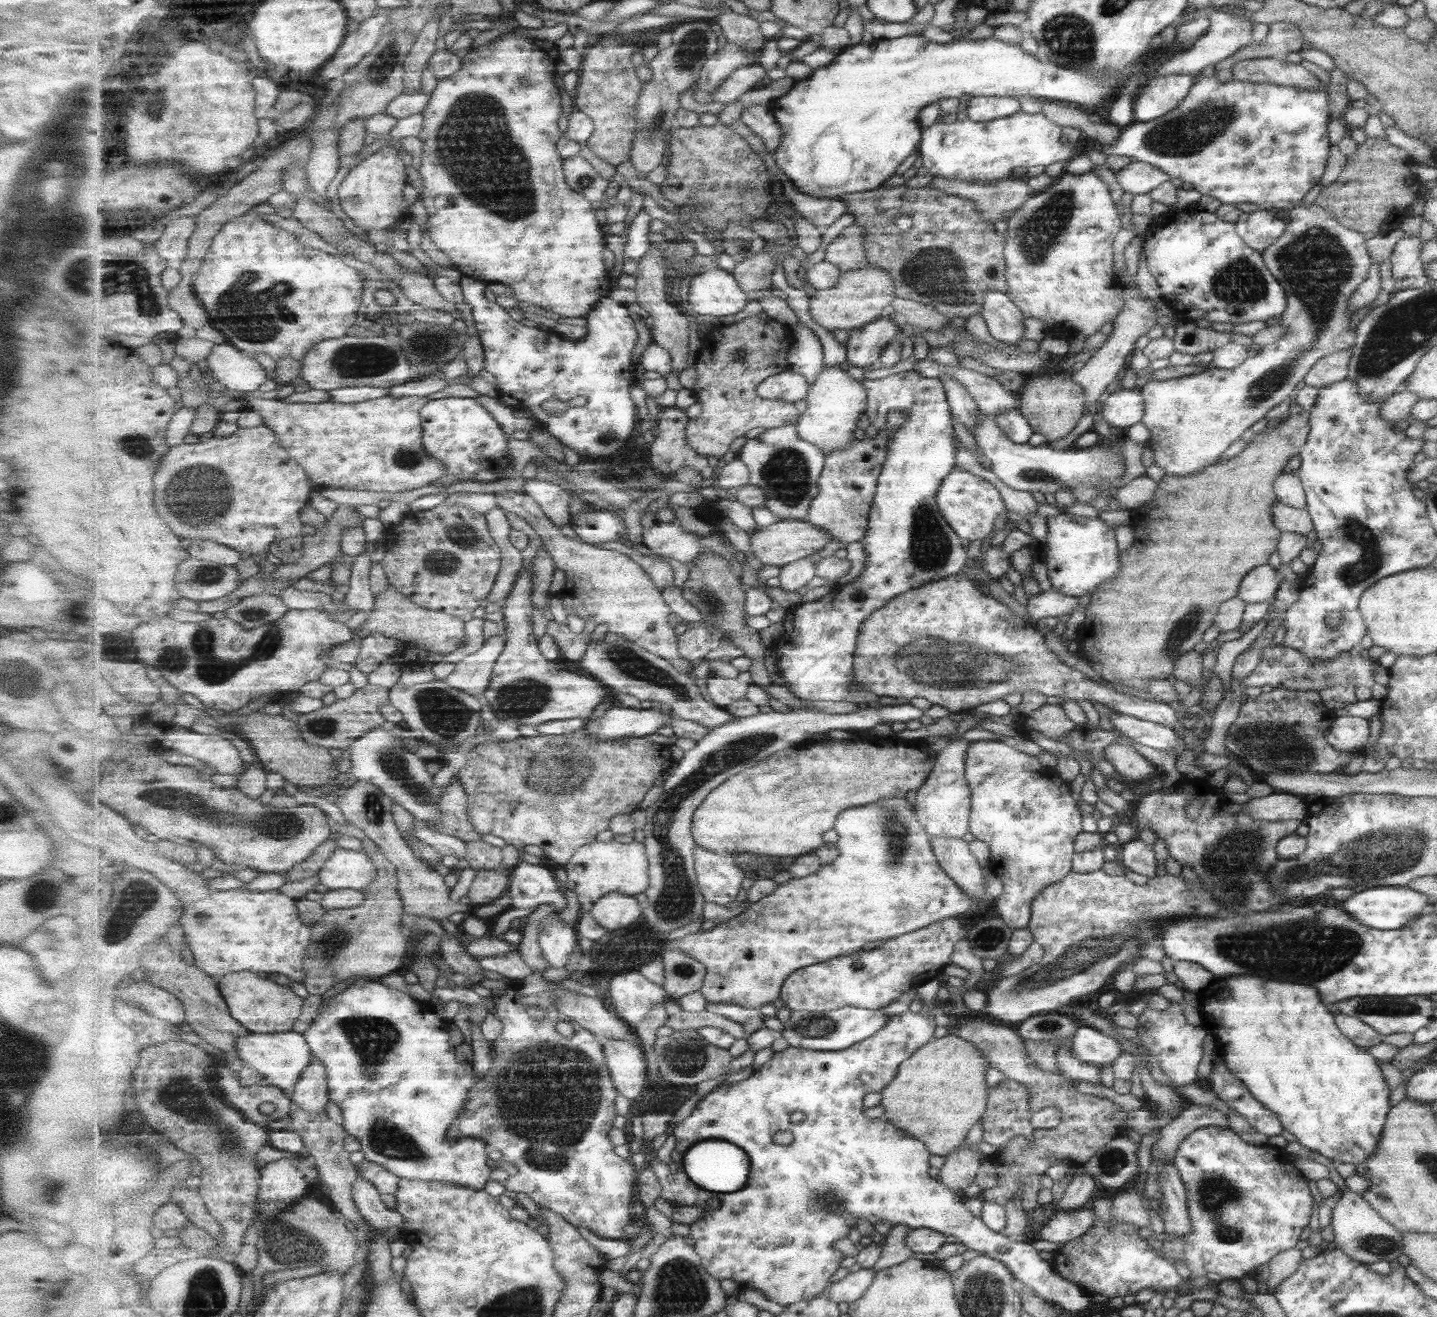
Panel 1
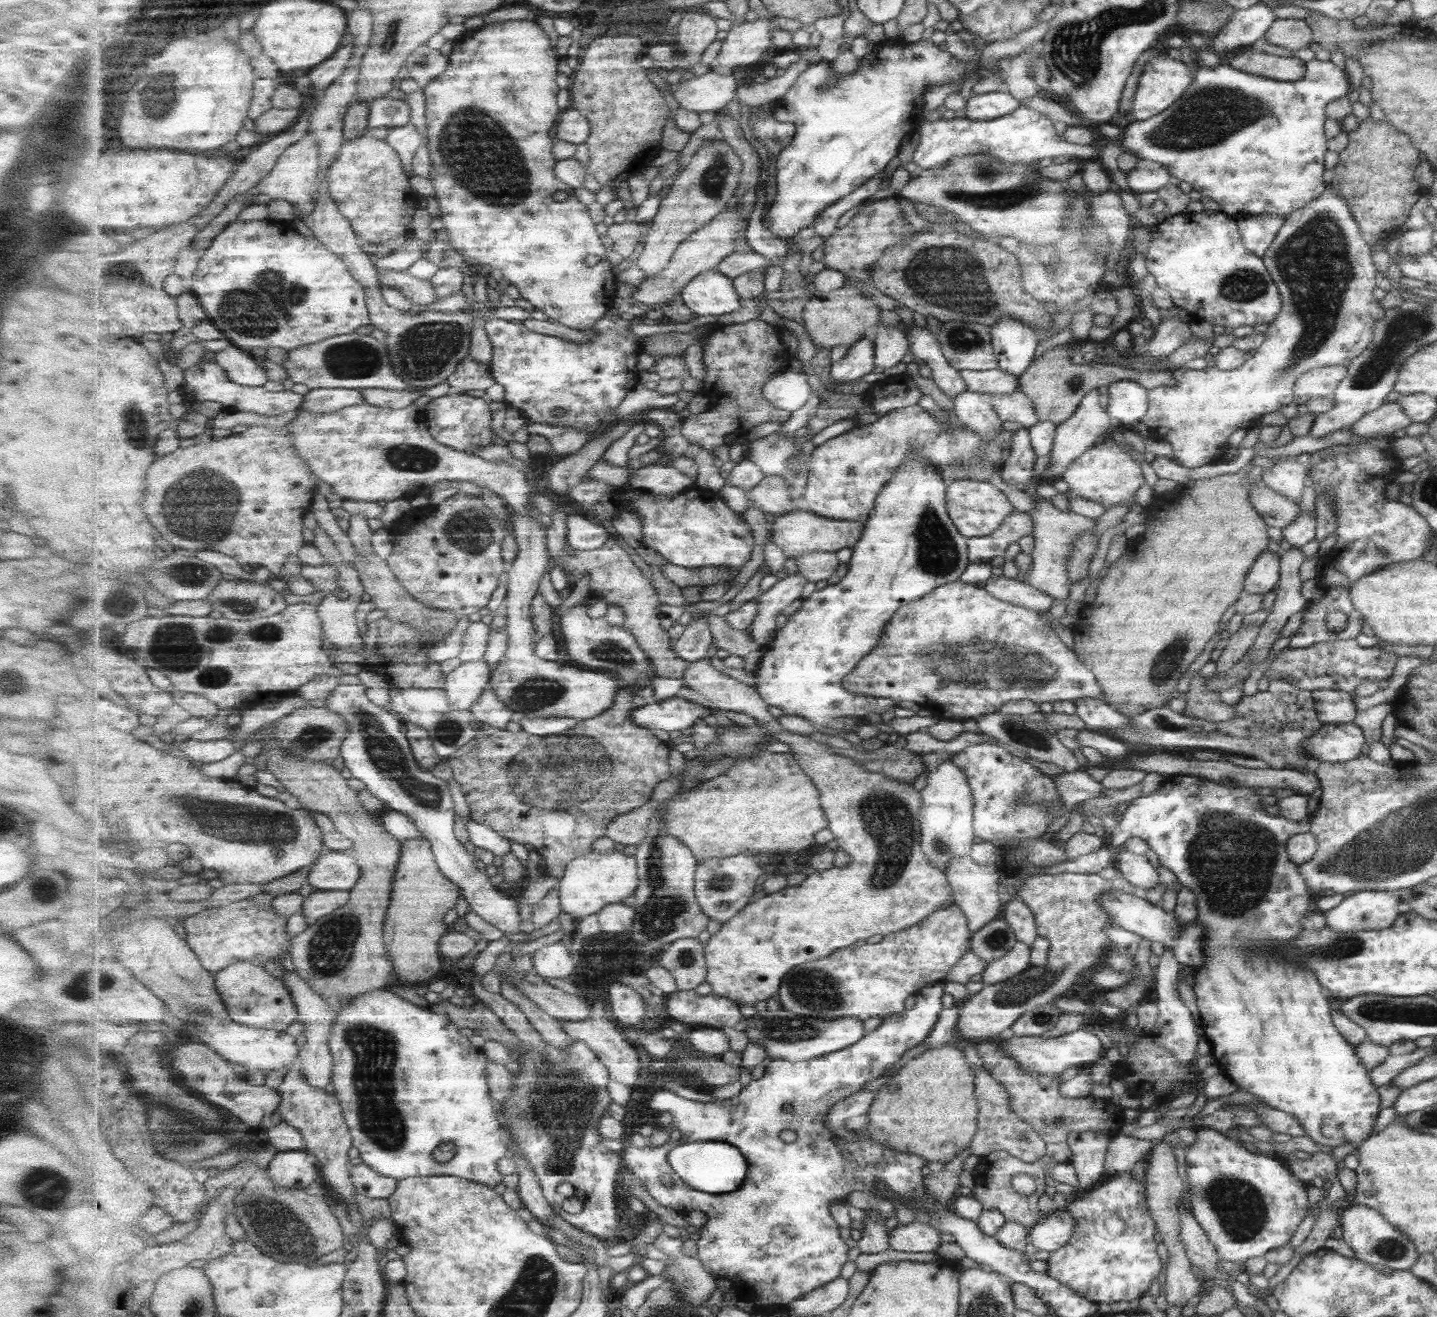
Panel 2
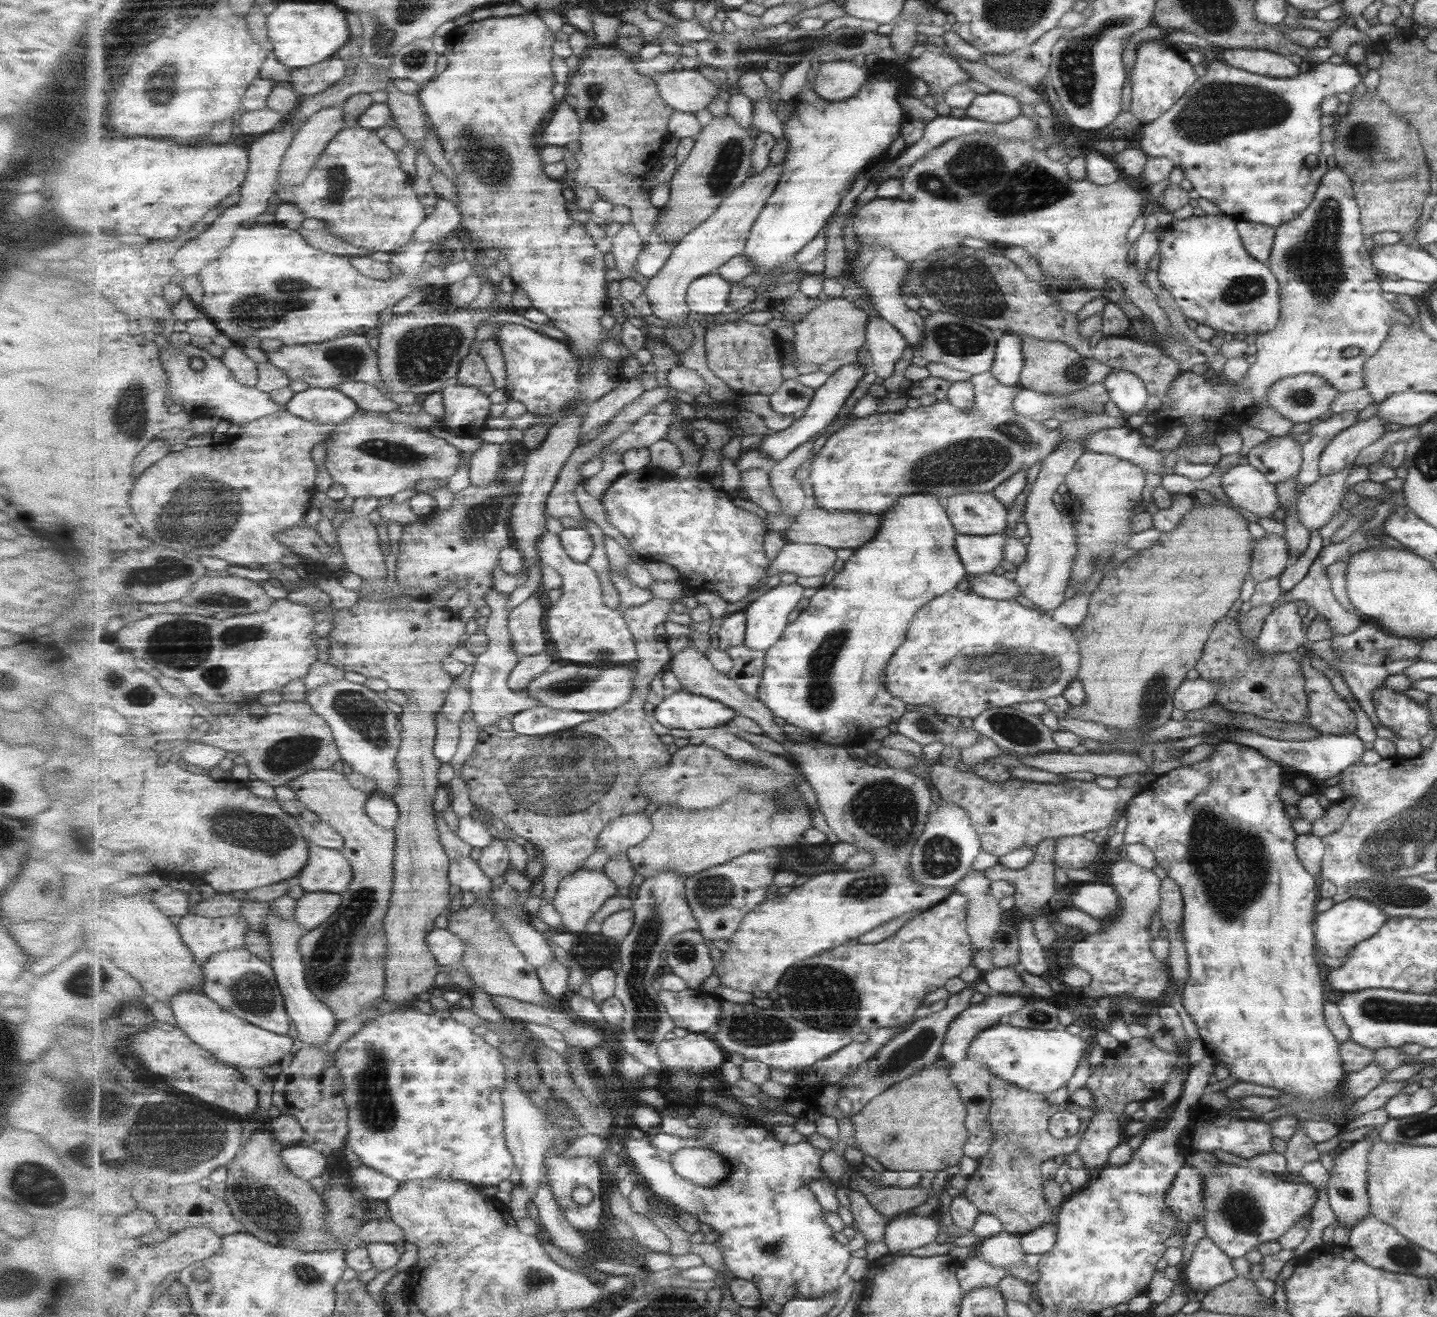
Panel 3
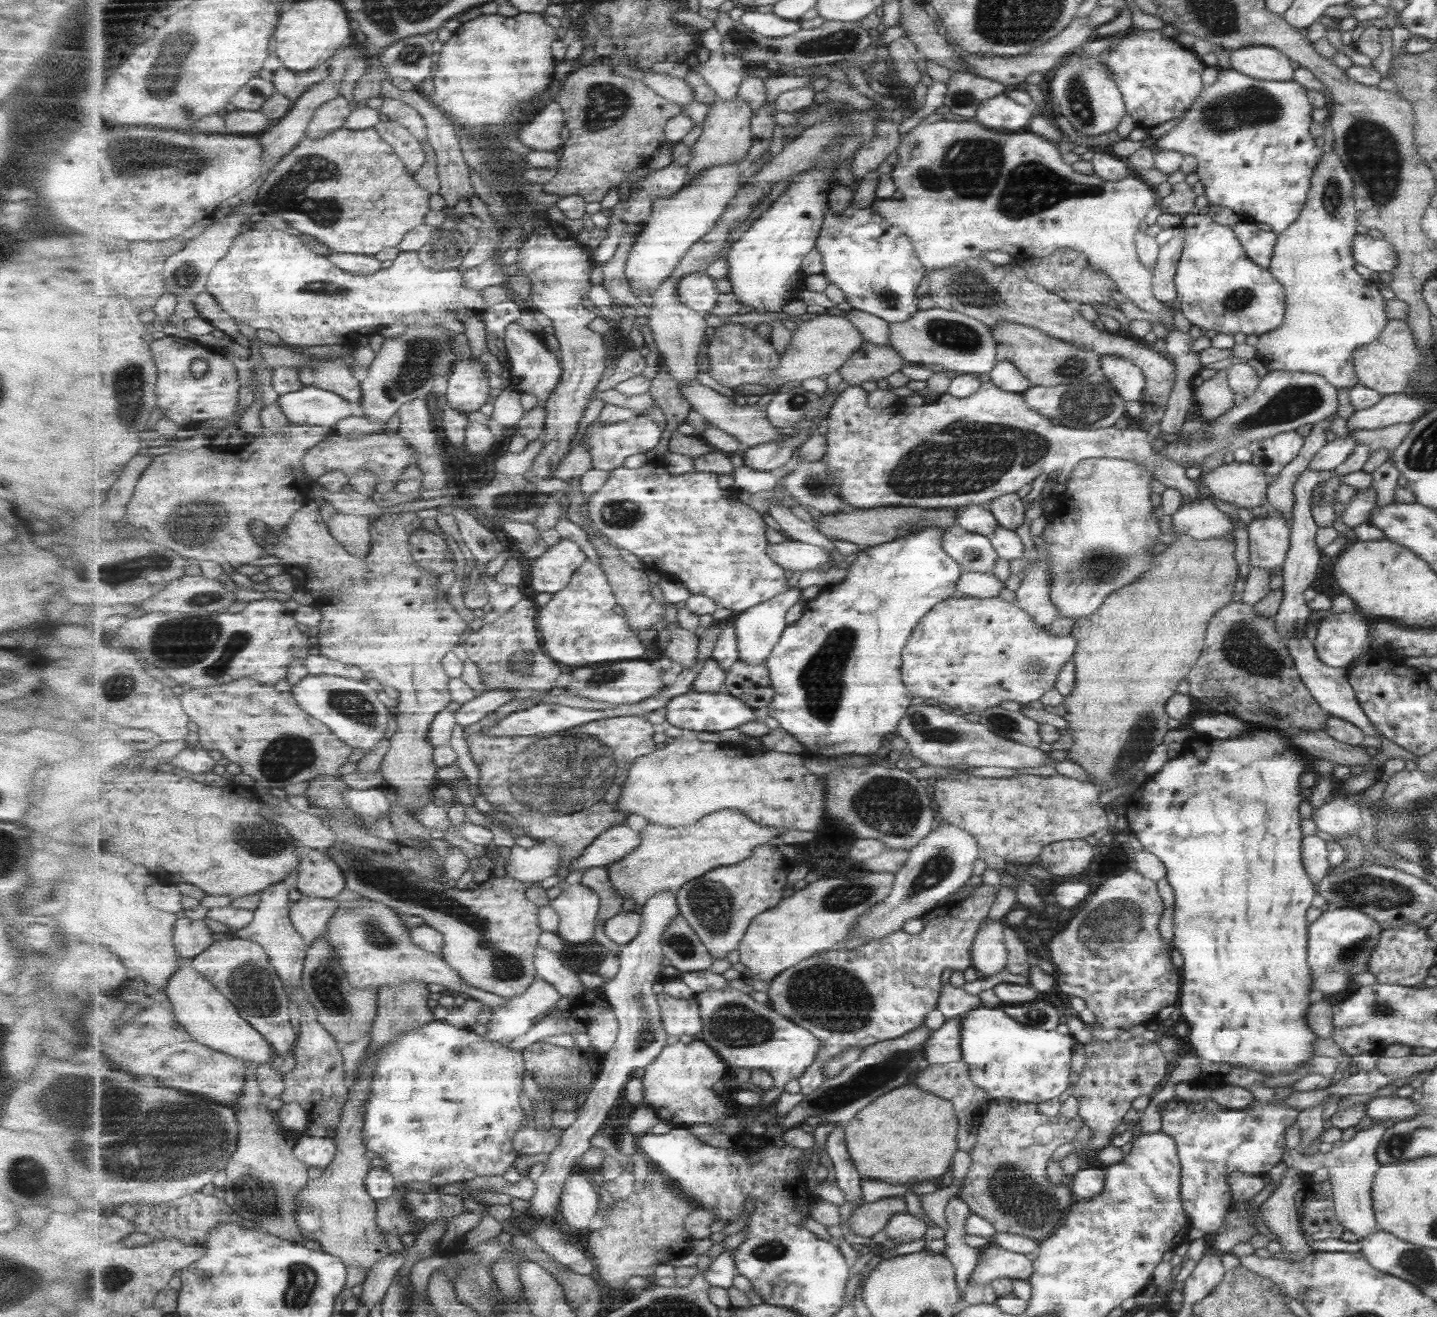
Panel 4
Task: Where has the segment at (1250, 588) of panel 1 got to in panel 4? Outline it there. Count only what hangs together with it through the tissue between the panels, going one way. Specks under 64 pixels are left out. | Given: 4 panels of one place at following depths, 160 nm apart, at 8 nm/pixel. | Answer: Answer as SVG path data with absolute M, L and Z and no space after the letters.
M1269 508L1267 517L1257 518L1244 528L1248 534L1249 555L1244 559L1248 566L1268 571L1283 564L1290 537L1286 520Z

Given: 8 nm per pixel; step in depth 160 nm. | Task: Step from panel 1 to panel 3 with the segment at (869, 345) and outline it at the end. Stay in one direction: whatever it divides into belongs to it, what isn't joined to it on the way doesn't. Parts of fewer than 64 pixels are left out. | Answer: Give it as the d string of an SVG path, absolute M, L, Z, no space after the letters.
M850 361L846 364L842 363L842 366L831 374L818 389L816 389L811 404L809 404L804 412L796 416L792 425L784 430L777 431L772 435L763 437L759 445L757 445L757 449L761 449L767 456L770 456L777 462L787 458L787 455L794 448L811 440L813 436L816 436L815 434L819 434L821 430L825 430L825 428L839 416L839 412L843 410L847 398L849 398L849 396L853 394L853 390L860 385L865 374L866 368L857 361Z

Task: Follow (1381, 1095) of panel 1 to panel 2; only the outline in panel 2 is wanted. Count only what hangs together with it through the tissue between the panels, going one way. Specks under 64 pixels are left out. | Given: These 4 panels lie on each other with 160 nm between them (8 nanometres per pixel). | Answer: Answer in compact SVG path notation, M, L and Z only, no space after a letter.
M1169 775L1161 780L1161 785L1157 790L1148 796L1138 797L1119 809L1117 824L1110 832L1105 844L1119 852L1127 838L1141 838L1148 844L1148 848L1156 854L1158 864L1168 868L1174 874L1174 878L1180 882L1181 887L1192 890L1198 910L1195 921L1199 921L1204 928L1201 941L1201 952L1203 952L1204 959L1201 966L1195 967L1191 988L1196 998L1196 1009L1199 1017L1197 1024L1203 1030L1202 1034L1210 1046L1210 1055L1222 1073L1233 1081L1240 1090L1249 1092L1258 1102L1264 1102L1269 1108L1292 1115L1301 1125L1304 1134L1317 1144L1331 1146L1331 1149L1343 1144L1359 1147L1372 1134L1374 1120L1380 1111L1377 1089L1371 1084L1368 1070L1357 1058L1354 1046L1349 1044L1333 1026L1327 997L1323 996L1323 988L1317 984L1315 975L1311 974L1309 970L1303 970L1297 964L1283 964L1283 962L1277 962L1273 958L1263 956L1263 952L1269 952L1271 948L1277 946L1277 944L1267 944L1267 942L1289 942L1299 932L1297 920L1311 912L1309 891L1301 875L1298 874L1296 865L1287 858L1284 849L1285 841L1290 836L1297 833L1301 834L1305 828L1295 828L1295 824L1291 824L1281 817L1267 816L1267 807L1261 803L1261 798L1252 792L1253 789L1255 788L1229 788L1197 775Z

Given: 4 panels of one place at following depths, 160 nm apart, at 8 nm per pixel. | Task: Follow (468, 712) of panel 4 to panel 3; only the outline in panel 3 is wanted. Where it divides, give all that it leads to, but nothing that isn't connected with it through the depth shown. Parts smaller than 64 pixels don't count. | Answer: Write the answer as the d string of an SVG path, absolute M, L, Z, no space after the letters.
M548 650L541 654L521 657L509 678L508 686L513 692L527 693L529 682L537 680L537 676L541 676L543 672L554 666L553 658L551 658Z

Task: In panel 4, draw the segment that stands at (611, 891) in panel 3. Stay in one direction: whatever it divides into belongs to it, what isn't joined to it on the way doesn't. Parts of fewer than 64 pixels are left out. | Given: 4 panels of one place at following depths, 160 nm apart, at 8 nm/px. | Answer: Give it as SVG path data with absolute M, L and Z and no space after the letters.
M582 883L564 885L563 892L551 902L560 918L558 932L563 941L582 943L594 938L599 895Z

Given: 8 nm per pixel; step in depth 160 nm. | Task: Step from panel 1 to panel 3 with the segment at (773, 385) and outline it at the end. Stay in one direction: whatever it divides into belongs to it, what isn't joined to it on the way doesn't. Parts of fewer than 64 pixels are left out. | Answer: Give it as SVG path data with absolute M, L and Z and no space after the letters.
M796 378L787 379L770 396L770 403L781 415L792 415L796 417L804 412L809 404L811 404L815 393L815 389L803 386Z

